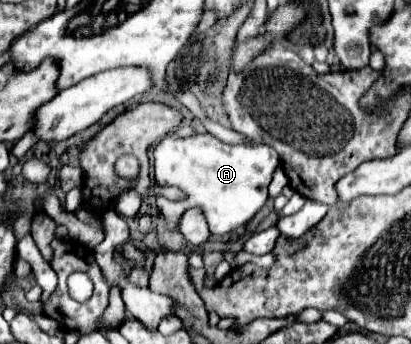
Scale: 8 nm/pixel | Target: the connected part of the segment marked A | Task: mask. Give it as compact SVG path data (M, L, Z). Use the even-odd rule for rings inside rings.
M169 134L155 146L157 183L163 187L179 186L185 194L183 200L175 200L173 230L179 230L179 220L189 208L201 206L209 212L207 224L213 236L235 232L263 208L273 172L279 166L279 154L267 144L225 144L211 134L195 134L191 138Z

